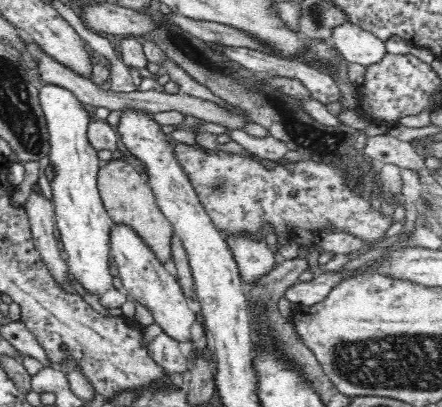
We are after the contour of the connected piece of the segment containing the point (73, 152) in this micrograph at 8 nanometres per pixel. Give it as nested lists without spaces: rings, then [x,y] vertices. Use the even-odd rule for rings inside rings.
[[[46,83],[39,90],[39,100],[46,118],[48,142],[50,142],[49,164],[52,171],[50,186],[51,201],[55,211],[55,226],[61,235],[64,255],[69,270],[82,283],[87,294],[100,297],[99,301],[108,309],[118,309],[128,295],[114,288],[110,275],[110,227],[113,219],[102,203],[98,193],[98,152],[89,142],[87,131],[94,116],[69,89]]]

